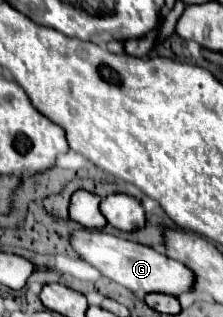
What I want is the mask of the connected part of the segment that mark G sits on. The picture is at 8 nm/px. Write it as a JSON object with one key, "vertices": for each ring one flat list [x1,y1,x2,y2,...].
{"vertices":[[98,229,72,231,70,245,80,255,80,259,84,259,92,267,96,267,104,277,108,277,114,283,124,285,126,289,130,289,134,293,154,293,156,291,156,293,180,297,180,293,190,291,190,283,194,283,194,275,190,275,190,271,186,271,186,265,182,265,174,259,168,259,166,255,162,255,146,245,126,241,122,237,102,233]]}

